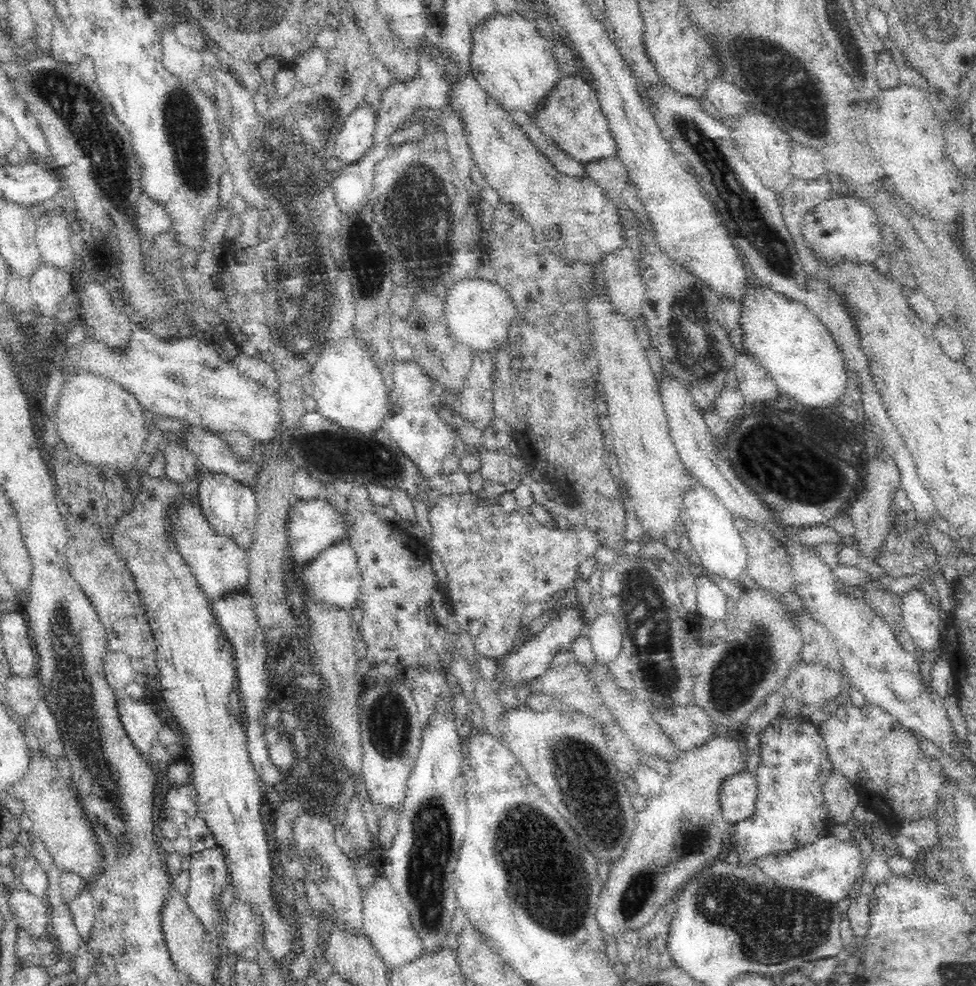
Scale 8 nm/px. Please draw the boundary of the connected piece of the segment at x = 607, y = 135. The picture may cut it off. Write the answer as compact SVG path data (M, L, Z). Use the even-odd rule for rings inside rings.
M573 75L564 77L544 107L545 110L535 121L540 124L546 135L552 137L556 144L570 155L570 158L586 164L619 156L618 145L610 131L609 120L602 110L598 89L593 83Z

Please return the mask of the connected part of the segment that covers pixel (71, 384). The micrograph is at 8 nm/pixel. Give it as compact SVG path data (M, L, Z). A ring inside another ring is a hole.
M76 374L66 380L60 396L58 396L57 436L79 460L99 467L112 467L120 473L136 469L138 456L144 452L144 442L148 435L148 425L144 419L146 411L136 398L122 386L92 374Z

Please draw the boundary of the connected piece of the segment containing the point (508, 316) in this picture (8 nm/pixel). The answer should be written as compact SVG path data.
M465 280L445 290L445 322L452 339L471 351L495 353L508 340L510 325L516 321L514 303L498 284Z

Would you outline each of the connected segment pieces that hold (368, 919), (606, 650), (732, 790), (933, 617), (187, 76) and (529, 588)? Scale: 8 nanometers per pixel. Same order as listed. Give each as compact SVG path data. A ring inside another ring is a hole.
M380 872L376 874L372 884L361 888L360 899L362 899L363 934L386 966L400 968L422 955L423 945L414 934L408 909Z
M612 614L598 615L588 624L585 633L591 640L598 662L611 663L618 656L623 642L623 634L620 623Z
M746 770L726 779L721 788L722 811L726 821L738 825L752 819L758 814L760 796L756 773Z
M910 589L902 595L902 619L920 653L938 648L940 614L919 589Z
M164 29L161 34L163 44L163 65L168 73L186 82L195 82L202 70L200 52L180 44L171 29Z
M469 489L468 492L442 494L429 509L429 522L433 528L431 544L449 576L447 597L454 605L455 624L474 640L477 654L495 660L512 650L526 608L530 604L548 602L558 592L574 587L579 565L593 556L600 545L586 526L546 527L530 513L529 507L518 508L508 514L502 512L498 503L498 499L482 498Z

